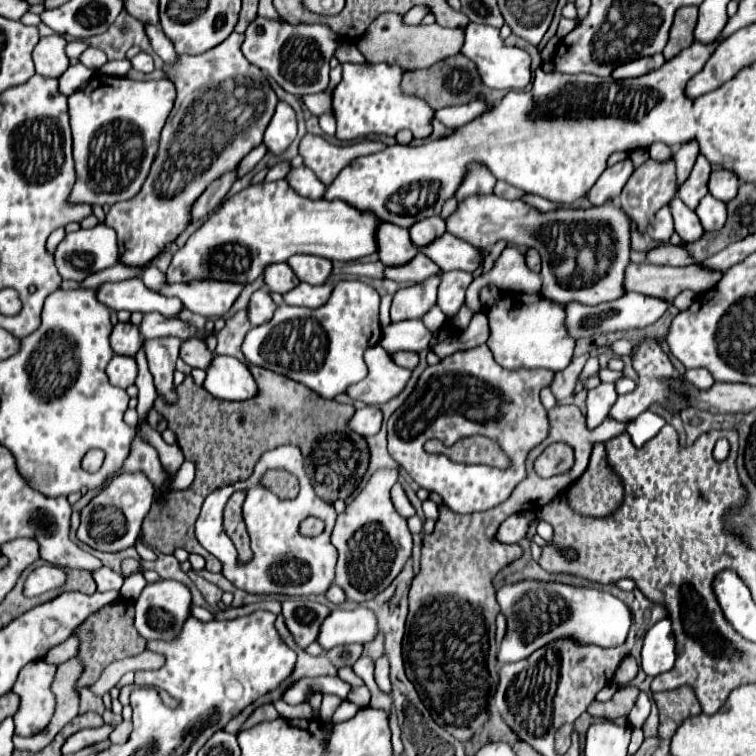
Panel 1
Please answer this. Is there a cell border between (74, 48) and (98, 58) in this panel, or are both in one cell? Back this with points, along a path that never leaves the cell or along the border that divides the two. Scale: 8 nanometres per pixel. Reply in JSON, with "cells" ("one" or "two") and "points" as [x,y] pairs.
{"cells":"two","points":[[78,60],[79,56],[81,56],[81,54],[88,48],[88,46]]}

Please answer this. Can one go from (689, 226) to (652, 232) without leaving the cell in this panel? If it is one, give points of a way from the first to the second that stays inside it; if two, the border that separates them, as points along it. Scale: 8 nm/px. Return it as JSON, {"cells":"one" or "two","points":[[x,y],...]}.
{"cells":"two","points":[[669,205],[672,221],[674,224],[674,231]]}

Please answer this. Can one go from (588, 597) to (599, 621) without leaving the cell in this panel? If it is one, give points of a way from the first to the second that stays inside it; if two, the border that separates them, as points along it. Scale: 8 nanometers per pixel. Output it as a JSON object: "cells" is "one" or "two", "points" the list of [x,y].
{"cells":"one","points":[[590,609]]}

